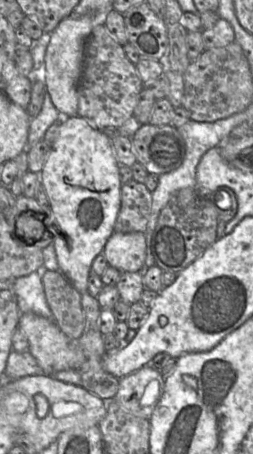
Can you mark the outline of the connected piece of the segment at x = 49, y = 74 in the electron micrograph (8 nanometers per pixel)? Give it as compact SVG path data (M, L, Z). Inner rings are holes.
M68 16L50 33L44 58L44 83L53 105L63 117L78 116L77 89L83 71L85 42L97 24L104 24L104 16Z

